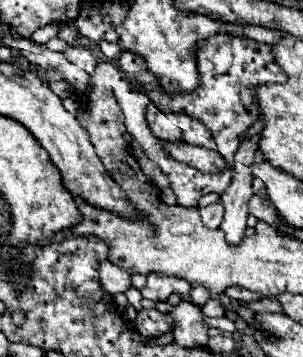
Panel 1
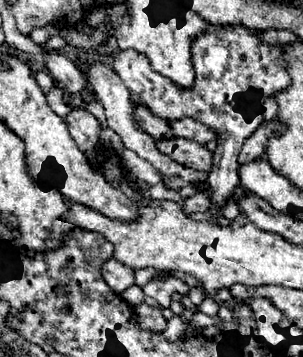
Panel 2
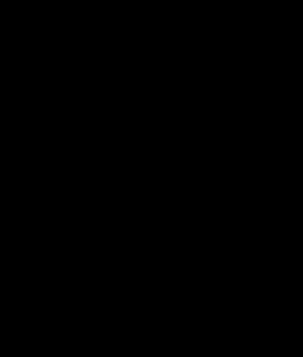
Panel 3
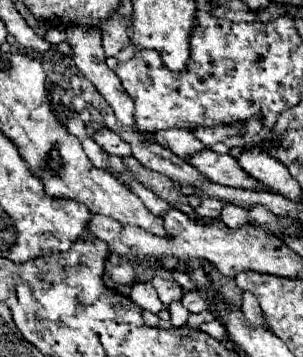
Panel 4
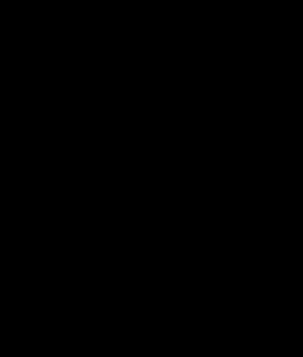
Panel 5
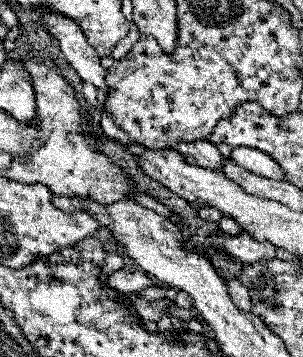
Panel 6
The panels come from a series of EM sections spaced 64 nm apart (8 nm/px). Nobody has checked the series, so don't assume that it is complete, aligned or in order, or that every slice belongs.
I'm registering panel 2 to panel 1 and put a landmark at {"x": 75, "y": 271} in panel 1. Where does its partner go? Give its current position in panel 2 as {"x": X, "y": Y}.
{"x": 75, "y": 268}

